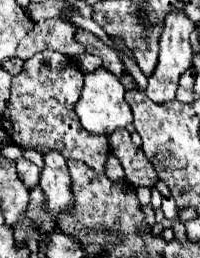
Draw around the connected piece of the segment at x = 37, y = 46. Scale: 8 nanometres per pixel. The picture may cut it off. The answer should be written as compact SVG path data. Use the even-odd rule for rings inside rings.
M41 19L35 23L35 27L23 37L23 41L17 47L17 57L19 59L29 59L35 53L41 53L45 49L57 51L61 55L67 57L77 57L77 55L85 55L85 47L75 39L77 27L67 23L67 21L59 21L59 19Z

